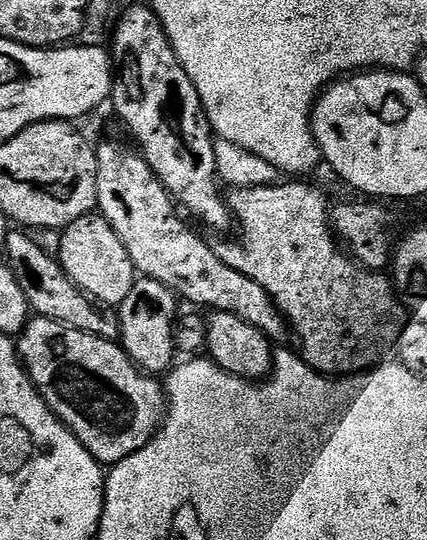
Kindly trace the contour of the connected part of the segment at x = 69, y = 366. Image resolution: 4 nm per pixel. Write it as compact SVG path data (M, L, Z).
M44 318L26 323L19 339L19 359L34 388L98 464L115 465L151 442L165 418L167 392L160 379L138 369L120 343Z

